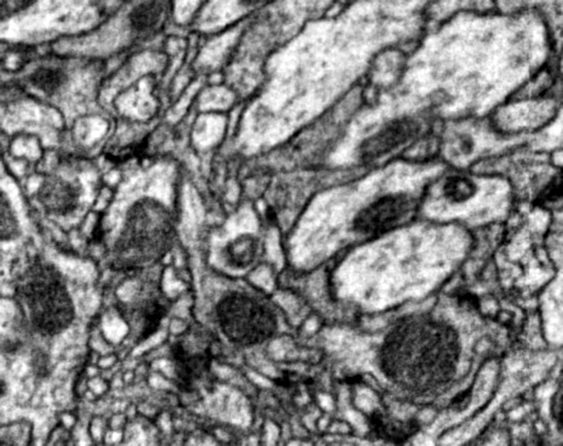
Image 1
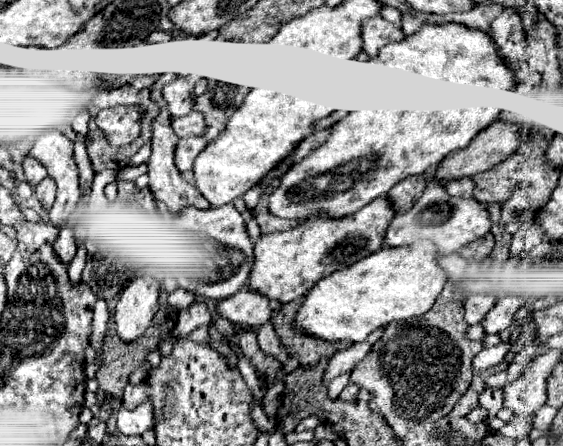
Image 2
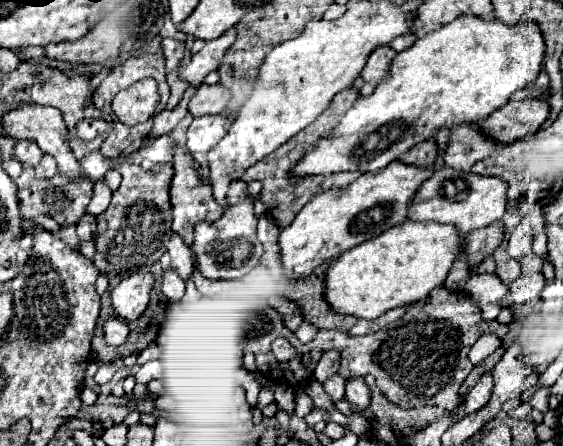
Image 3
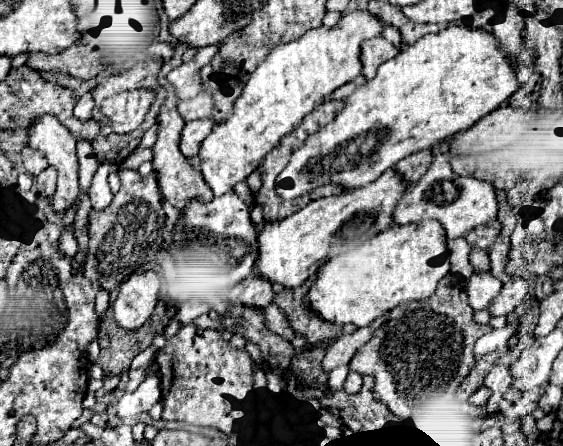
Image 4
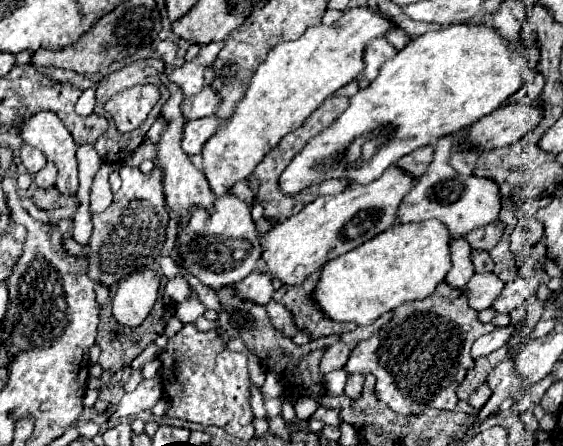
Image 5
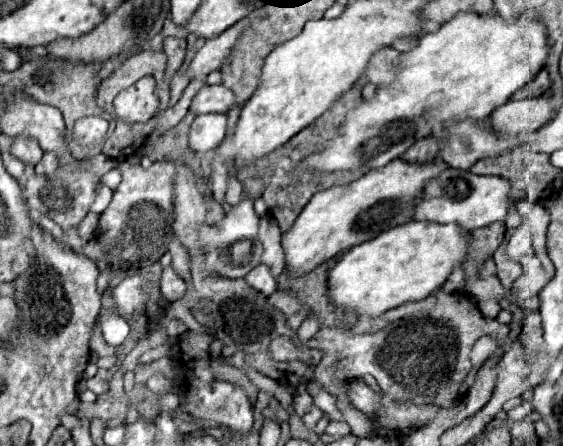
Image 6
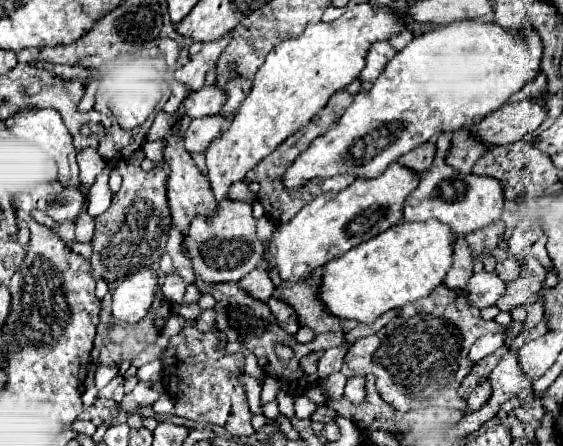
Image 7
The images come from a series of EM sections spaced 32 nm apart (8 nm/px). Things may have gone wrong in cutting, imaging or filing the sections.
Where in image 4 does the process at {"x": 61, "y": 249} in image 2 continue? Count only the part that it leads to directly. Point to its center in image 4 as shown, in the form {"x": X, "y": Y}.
{"x": 68, "y": 243}

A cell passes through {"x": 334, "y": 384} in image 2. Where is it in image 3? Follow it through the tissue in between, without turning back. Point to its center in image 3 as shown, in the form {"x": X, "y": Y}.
{"x": 337, "y": 387}

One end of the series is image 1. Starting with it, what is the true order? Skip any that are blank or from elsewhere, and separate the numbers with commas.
1, 6, 3, 7, 5, 4, 2

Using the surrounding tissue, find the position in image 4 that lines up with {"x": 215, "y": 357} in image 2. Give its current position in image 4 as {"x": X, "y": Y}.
{"x": 219, "y": 336}

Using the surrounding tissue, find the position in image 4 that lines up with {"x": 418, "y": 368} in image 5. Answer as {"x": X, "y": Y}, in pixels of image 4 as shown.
{"x": 418, "y": 368}

